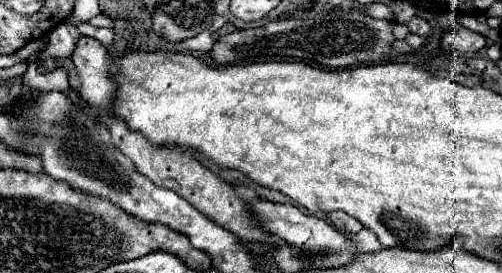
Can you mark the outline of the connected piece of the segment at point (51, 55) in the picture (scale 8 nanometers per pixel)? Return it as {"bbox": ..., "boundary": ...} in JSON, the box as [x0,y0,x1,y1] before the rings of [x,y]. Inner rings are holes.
{"bbox":[37,23,77,71],"boundary":[[[65,23],[51,29],[49,31],[49,43],[37,57],[39,67],[45,71],[53,71],[55,59],[69,59],[75,51],[75,45],[77,45],[77,37]]]}

